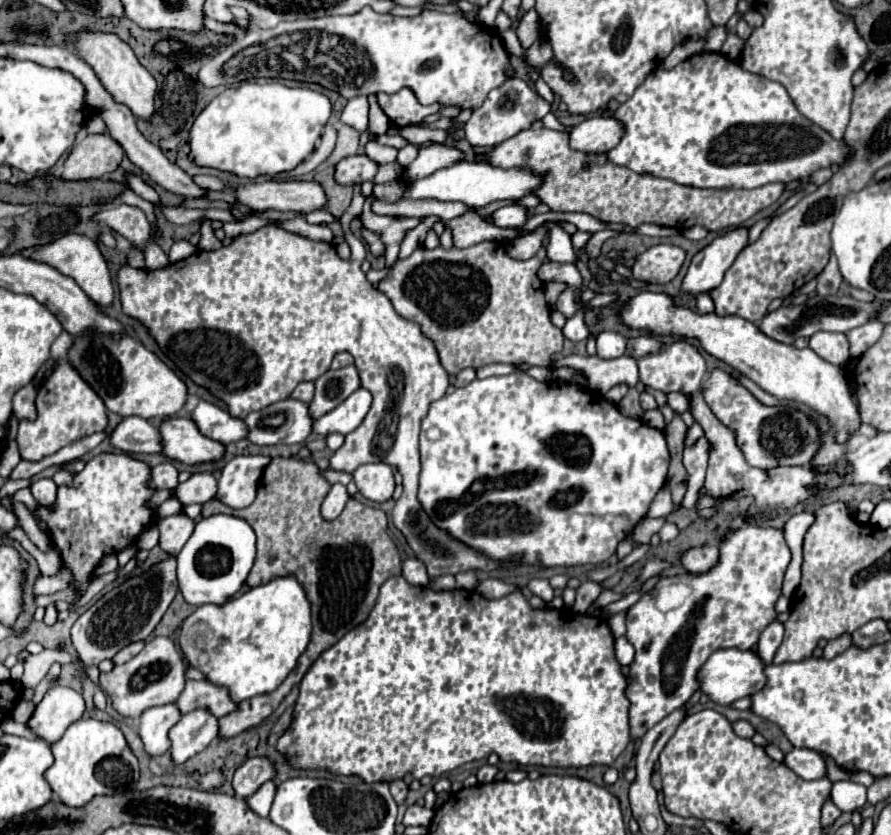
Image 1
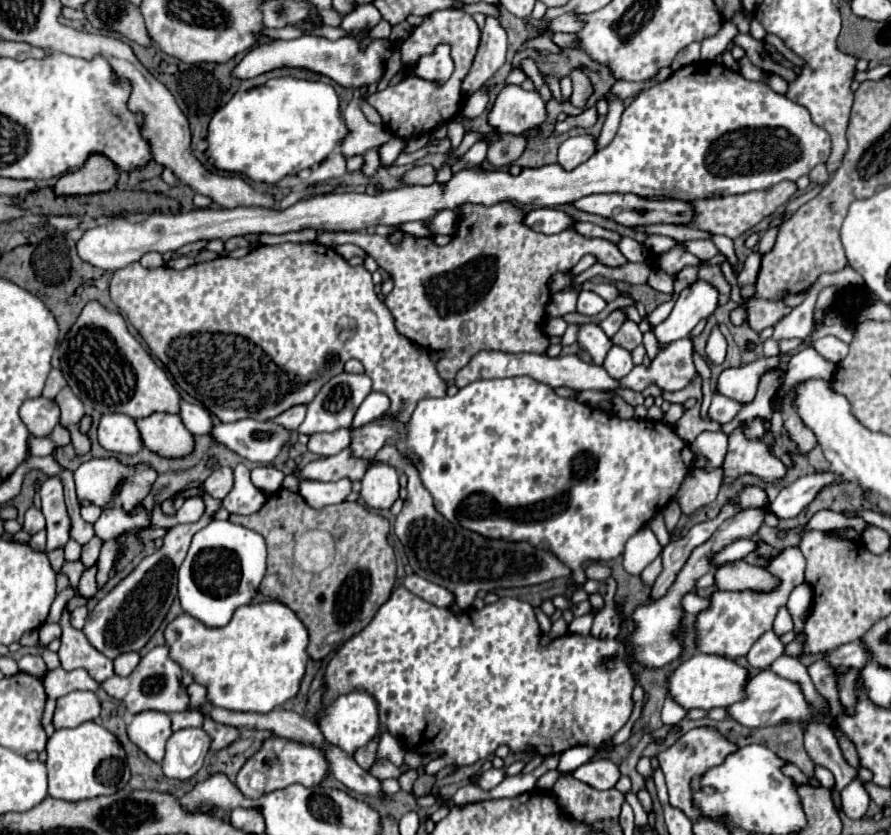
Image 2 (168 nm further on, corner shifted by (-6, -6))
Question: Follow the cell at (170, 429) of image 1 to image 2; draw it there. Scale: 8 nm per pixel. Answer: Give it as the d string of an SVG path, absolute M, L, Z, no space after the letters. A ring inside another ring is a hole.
M156 412L148 418L134 420L136 428L140 430L140 440L152 452L162 456L186 456L194 448L192 434L186 430L178 414L164 414Z

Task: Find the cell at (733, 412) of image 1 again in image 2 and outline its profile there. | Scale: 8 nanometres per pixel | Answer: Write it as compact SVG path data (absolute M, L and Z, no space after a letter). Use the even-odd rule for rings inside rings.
M714 394L712 404L710 404L710 408L708 408L708 418L710 418L710 420L716 420L716 422L720 422L720 424L726 424L726 422L730 422L730 420L740 412L740 408L742 408L742 406L740 406L736 400L726 398L726 396L722 396L722 394Z

